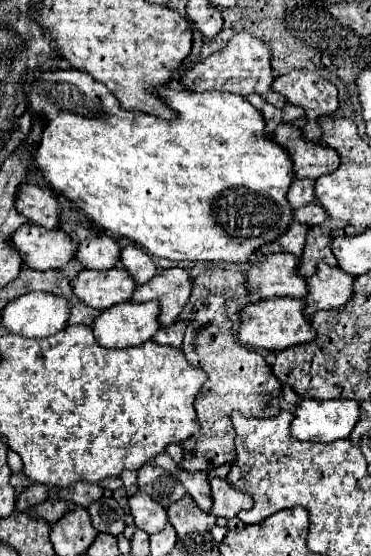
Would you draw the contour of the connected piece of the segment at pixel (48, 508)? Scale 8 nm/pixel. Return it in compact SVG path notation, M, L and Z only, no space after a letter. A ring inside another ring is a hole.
M43 501L43 503L35 505L35 507L31 507L31 511L35 511L41 517L45 517L53 525L67 511L67 503L65 501Z

